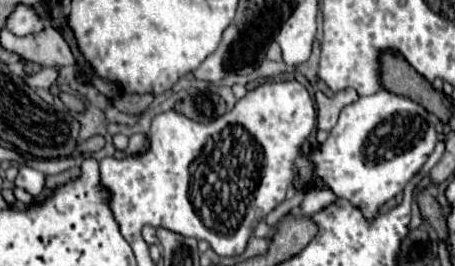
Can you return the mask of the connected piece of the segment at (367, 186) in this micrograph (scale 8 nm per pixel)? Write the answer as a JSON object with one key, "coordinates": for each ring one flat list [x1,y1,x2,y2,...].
{"coordinates":[[381,89,341,111,329,139,309,155,313,163,311,185,333,189,337,197,349,199,363,209,367,219,373,219,379,207,401,193,411,177,423,167,435,143,437,131,433,115,409,97]]}

